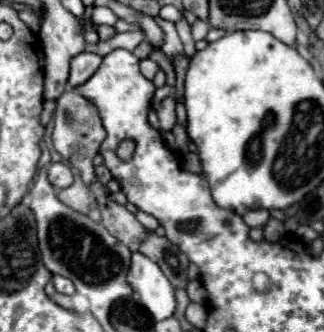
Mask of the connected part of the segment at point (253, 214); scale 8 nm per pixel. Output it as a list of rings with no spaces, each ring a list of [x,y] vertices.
[[[257,209],[257,211],[247,211],[243,215],[245,223],[249,227],[265,227],[267,221],[269,221],[269,211],[263,211],[263,209]]]

